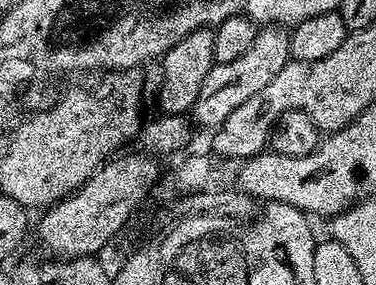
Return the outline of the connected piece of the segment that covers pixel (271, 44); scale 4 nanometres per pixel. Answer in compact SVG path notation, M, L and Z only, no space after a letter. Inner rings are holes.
M266 25L258 32L258 36L252 41L252 46L242 56L236 57L231 63L215 63L214 67L204 77L204 85L200 85L200 97L194 102L192 115L209 129L216 129L227 117L248 97L256 97L264 85L270 84L276 73L288 65L290 58L290 33L282 25ZM198 118L198 119L197 119Z

